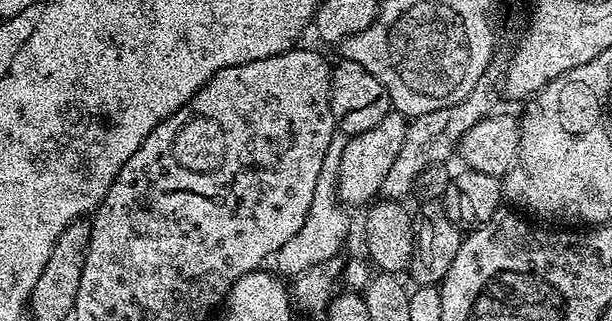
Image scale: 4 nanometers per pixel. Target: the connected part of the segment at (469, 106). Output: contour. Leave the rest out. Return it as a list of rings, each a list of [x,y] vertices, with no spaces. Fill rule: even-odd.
[[[499,57],[492,58],[476,87],[464,100],[455,105],[449,105],[448,108],[436,109],[433,113],[416,115],[408,122],[405,142],[401,144],[401,153],[397,153],[389,174],[385,176],[382,198],[396,201],[406,200],[406,195],[410,196],[414,192],[417,177],[421,177],[425,169],[438,163],[447,163],[450,155],[454,156],[458,152],[461,137],[465,137],[465,133],[469,133],[473,125],[477,125],[484,117],[496,110],[495,102],[501,99],[497,88],[500,86],[501,72],[504,67],[504,60],[499,60]]]

